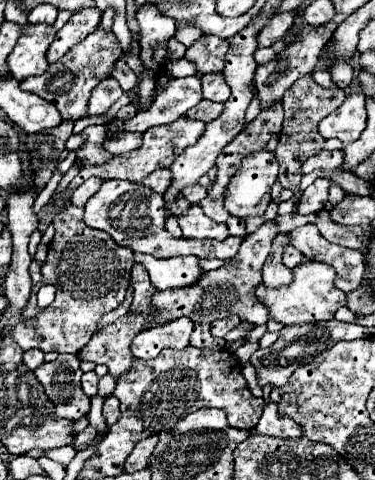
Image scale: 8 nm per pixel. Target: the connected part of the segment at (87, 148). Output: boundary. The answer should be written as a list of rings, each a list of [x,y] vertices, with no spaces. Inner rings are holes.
[[[88,143],[88,145],[82,145],[82,147],[76,151],[76,161],[74,161],[74,163],[80,165],[80,167],[86,167],[86,165],[102,165],[113,157],[113,154],[104,151],[102,145],[98,145],[98,143]]]

